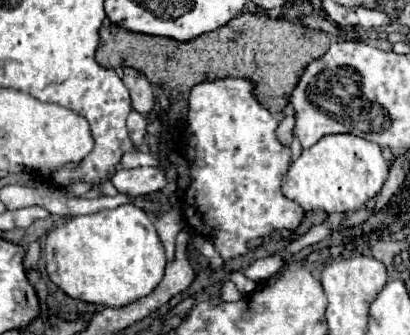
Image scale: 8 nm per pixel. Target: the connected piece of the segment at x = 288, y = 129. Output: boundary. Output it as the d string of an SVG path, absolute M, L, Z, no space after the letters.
M286 116L276 130L276 138L286 146L290 146L290 140L292 140L292 128L294 128L294 116Z

